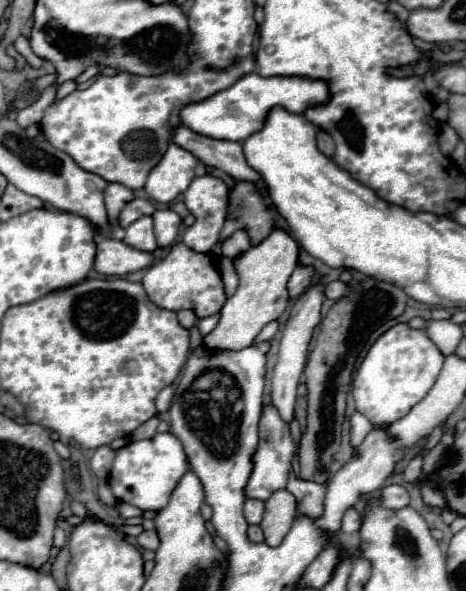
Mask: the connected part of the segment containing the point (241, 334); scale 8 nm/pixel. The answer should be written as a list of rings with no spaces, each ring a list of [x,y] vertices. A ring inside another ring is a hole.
[[[273,228],[263,242],[251,246],[239,260],[235,260],[235,270],[239,274],[237,292],[225,302],[217,328],[203,338],[205,346],[209,350],[241,350],[249,346],[261,332],[261,328],[271,320],[277,320],[287,308],[291,300],[287,292],[287,282],[297,264],[299,244],[283,228]]]

